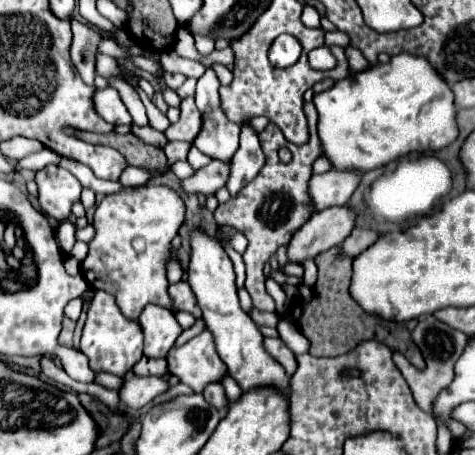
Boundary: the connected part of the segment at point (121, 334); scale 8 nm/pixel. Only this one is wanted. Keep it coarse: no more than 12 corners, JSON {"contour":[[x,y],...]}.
{"contour":[[95,290],[81,352],[95,372],[123,376],[141,360],[143,332]]}

